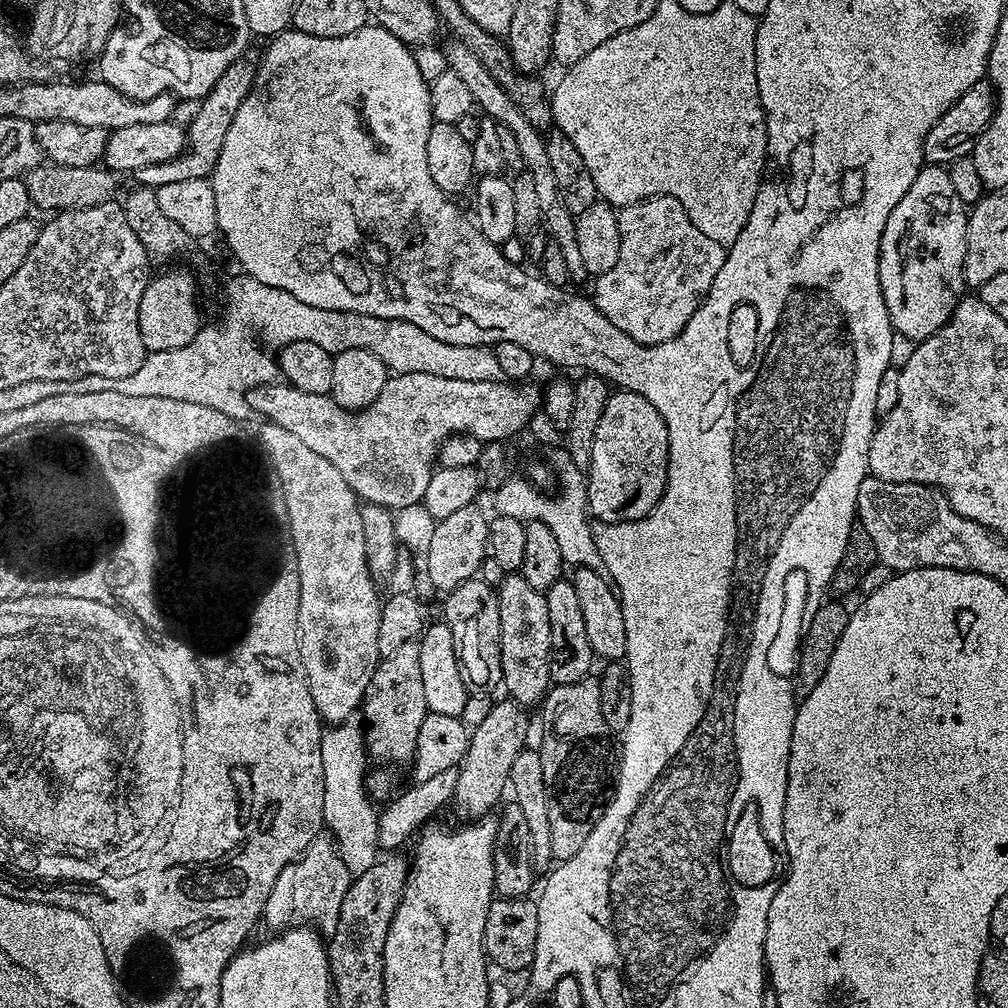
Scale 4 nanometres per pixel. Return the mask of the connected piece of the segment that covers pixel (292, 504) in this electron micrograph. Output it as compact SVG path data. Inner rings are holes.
M271 422L263 426L260 444L275 479L276 476L280 479L278 488L284 493L283 515L288 516L287 535L298 562L300 597L296 630L300 633L300 657L310 686L310 698L314 698L314 706L325 725L340 724L357 715L364 702L366 686L370 686L370 678L374 678L374 670L382 659L378 650L382 596L376 593L377 581L366 562L366 534L362 532L360 513L362 504L350 490L346 478L342 478L326 458L314 454L314 450L309 450L299 438L294 438L294 434L282 430L282 426Z

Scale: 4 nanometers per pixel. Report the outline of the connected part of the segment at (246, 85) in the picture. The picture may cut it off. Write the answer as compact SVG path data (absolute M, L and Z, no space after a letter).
M241 58L226 66L226 74L214 82L211 92L199 101L196 117L186 124L186 143L184 151L179 156L166 162L158 162L154 166L139 168L135 179L145 188L158 189L167 186L170 182L186 182L190 178L211 177L214 166L218 162L218 154L222 154L222 142L226 142L226 134L230 131L230 122L234 122L234 114L238 114L238 106L242 106L242 98L250 94L252 84L256 80L255 59Z

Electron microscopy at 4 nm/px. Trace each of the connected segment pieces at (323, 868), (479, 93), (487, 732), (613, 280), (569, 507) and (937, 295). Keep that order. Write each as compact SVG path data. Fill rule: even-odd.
M331 835L315 836L306 850L292 864L288 864L274 882L264 903L265 909L289 908L293 921L311 926L321 933L331 934L338 926L338 914L342 910L342 898L350 890L354 877L346 870L346 862L338 855L335 839Z
M455 38L449 39L449 41L449 44L444 44L442 48L445 58L448 60L449 69L454 74L458 74L458 78L462 78L462 83L470 89L473 105L485 117L492 117L498 125L506 127L510 133L514 134L519 152L522 153L523 171L531 175L534 180L535 192L539 197L543 231L551 240L558 242L558 246L562 246L562 255L566 258L569 277L573 281L587 281L589 274L586 266L582 266L582 253L578 251L576 217L566 210L566 206L562 204L562 198L559 197L557 179L554 178L553 167L550 166L547 153L545 133L541 129L535 128L530 122L526 122L522 110L518 110L518 106L514 106L514 98L510 98L510 94L496 81L494 74L490 74L490 70L486 70L486 66L482 66L482 62L471 50L466 50L466 46L462 46Z
M511 698L503 699L497 699L486 718L476 728L471 729L468 749L458 765L460 773L452 800L457 810L464 815L463 819L468 822L476 822L487 817L491 813L488 811L501 803L500 795L503 792L505 795L509 787L510 766L514 766L514 758L518 758L520 751L529 743L525 705L517 704Z
M651 196L628 204L617 211L618 234L620 235L620 253L618 262L614 262L606 274L595 277L596 296L594 303L622 334L630 334L634 342L639 344L657 344L673 340L690 322L694 310L708 297L710 286L714 286L714 278L718 278L718 270L722 270L722 262L726 255L725 245L714 242L714 238L706 238L694 222L690 222L690 214L682 210L682 202L669 196Z
M560 446L551 447L547 463L551 471L560 480L562 486L560 496L546 497L532 482L525 477L515 478L510 476L502 485L493 491L493 511L499 515L510 518L518 518L519 521L528 523L530 521L542 521L554 533L557 539L558 550L562 553L565 565L577 568L588 568L601 571L604 567L602 556L594 543L592 524L587 511L588 507L588 485L587 477L582 475L576 463L568 455L567 449Z
M925 166L920 169L914 186L906 190L902 202L894 206L890 218L886 218L886 230L882 230L880 243L880 285L886 310L890 314L893 329L899 335L919 342L930 338L952 316L956 304L965 295L964 259L966 258L966 230L968 212L966 205L954 191L954 182L944 166Z

